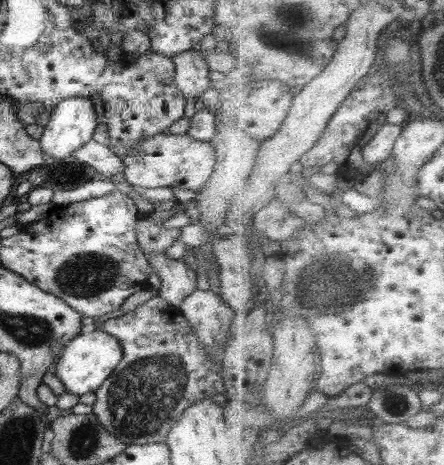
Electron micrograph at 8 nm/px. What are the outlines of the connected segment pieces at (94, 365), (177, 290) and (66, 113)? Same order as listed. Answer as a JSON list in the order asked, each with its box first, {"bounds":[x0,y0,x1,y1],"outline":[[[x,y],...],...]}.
[{"bounds":[51,329,123,394],"outline":[[[93,329],[89,333],[81,333],[70,340],[64,346],[58,362],[51,369],[60,378],[66,392],[77,394],[88,394],[95,390],[112,374],[112,371],[121,362],[123,357],[122,345],[106,334],[102,329]]]},{"bounds":[145,251,197,308],"outline":[[[164,251],[145,252],[146,258],[160,278],[159,295],[178,308],[183,300],[197,289],[196,271],[184,259],[169,258]]]},{"bounds":[38,98,98,158],"outline":[[[68,98],[52,107],[50,121],[38,142],[46,155],[66,158],[90,139],[98,126],[94,105],[86,98]]]}]

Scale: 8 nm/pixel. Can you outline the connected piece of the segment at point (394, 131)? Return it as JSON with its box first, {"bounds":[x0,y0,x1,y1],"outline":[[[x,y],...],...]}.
{"bounds":[365,124,404,165],"outline":[[[386,124],[382,130],[378,132],[372,140],[365,146],[365,159],[369,165],[379,165],[381,162],[392,159],[395,154],[395,148],[404,134],[404,126],[396,126],[396,124]]]}

